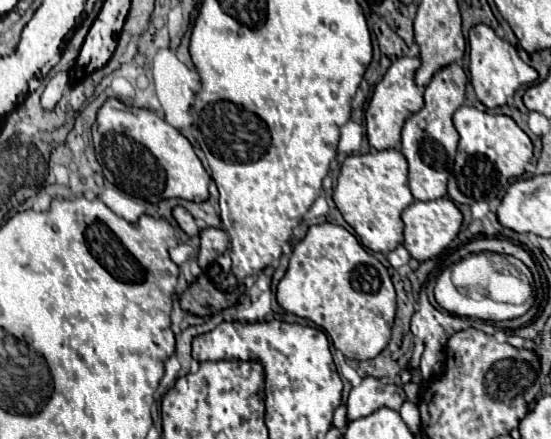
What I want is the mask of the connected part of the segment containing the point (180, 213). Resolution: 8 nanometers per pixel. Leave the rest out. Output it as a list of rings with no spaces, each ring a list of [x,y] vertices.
[[[177,206],[173,210],[173,218],[177,220],[177,224],[181,226],[181,230],[187,234],[187,236],[199,236],[199,228],[195,224],[195,218],[181,206]]]

